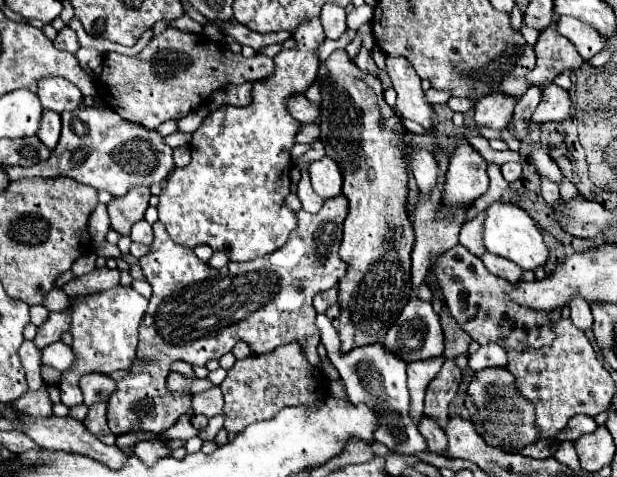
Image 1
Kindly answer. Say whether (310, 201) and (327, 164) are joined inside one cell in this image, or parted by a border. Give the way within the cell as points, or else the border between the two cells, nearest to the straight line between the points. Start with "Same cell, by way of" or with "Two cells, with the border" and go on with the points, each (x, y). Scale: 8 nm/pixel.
Two cells, with the border (311, 164), (309, 168), (309, 176), (311, 179), (312, 187), (314, 188), (314, 191), (324, 200)

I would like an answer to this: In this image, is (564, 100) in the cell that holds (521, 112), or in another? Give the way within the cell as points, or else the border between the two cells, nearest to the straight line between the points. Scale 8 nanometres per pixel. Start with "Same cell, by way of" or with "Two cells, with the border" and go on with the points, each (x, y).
Two cells, with the border (532, 125), (531, 116), (532, 113), (534, 113), (534, 111), (538, 108), (538, 105), (542, 100), (542, 91), (544, 90), (544, 86)

